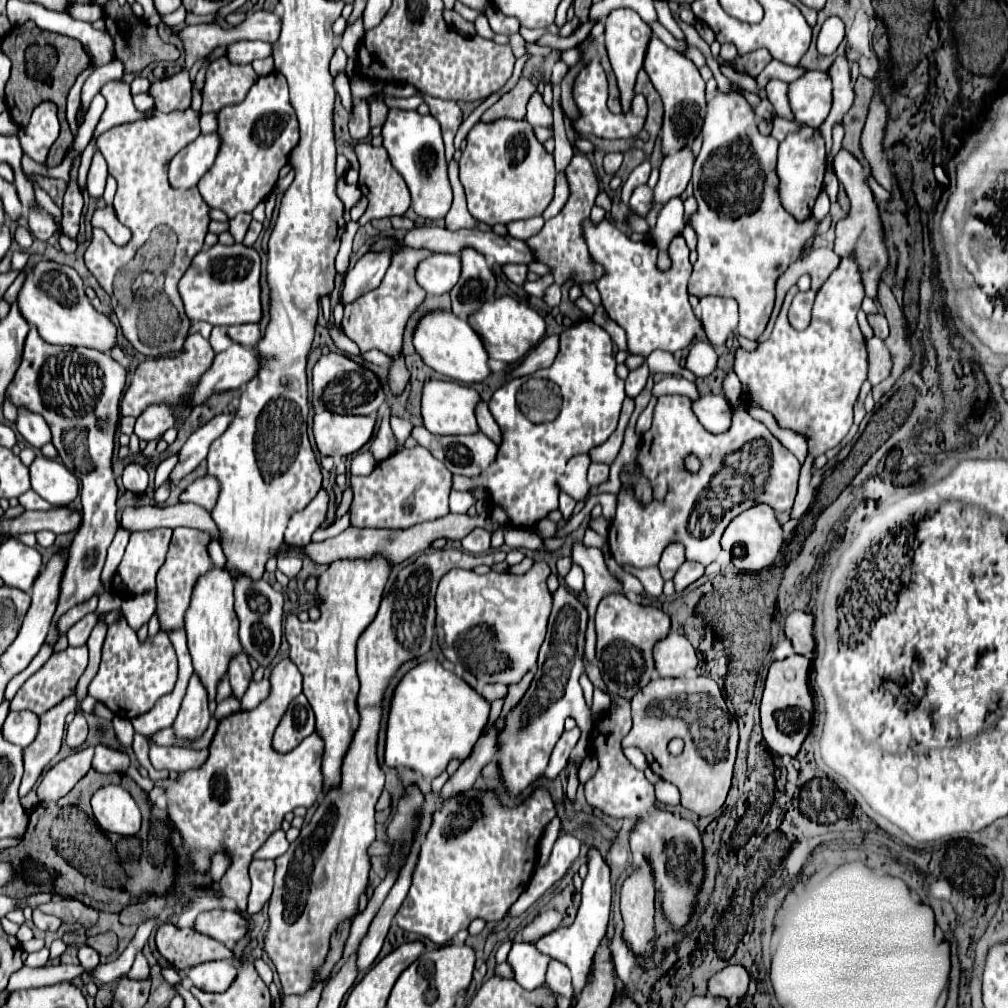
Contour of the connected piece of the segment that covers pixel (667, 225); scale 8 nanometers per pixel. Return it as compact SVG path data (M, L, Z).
M674 197L670 199L660 215L658 215L658 223L656 223L656 229L652 231L652 239L654 243L660 247L660 255L658 255L658 267L662 271L666 271L670 267L670 259L666 255L666 247L668 243L678 235L682 233L684 229L684 207L682 207L682 199L680 197Z

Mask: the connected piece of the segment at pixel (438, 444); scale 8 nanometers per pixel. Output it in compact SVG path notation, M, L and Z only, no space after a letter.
M414 427L412 437L436 459L440 459L454 475L482 475L482 471L494 463L498 455L498 445L494 445L484 433L440 437L426 431L426 427Z

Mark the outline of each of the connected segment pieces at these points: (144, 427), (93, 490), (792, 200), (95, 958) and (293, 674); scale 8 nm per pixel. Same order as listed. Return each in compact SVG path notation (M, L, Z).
M150 405L138 419L136 419L136 427L134 433L138 435L138 439L144 441L154 441L158 437L162 437L170 427L174 427L174 417L172 411L164 405Z
M30 327L22 363L6 389L6 397L14 407L26 407L42 415L52 431L52 443L58 449L62 463L82 481L82 511L84 521L78 529L66 557L66 567L60 583L58 607L50 625L46 645L58 643L60 617L90 599L90 595L102 595L104 583L100 579L106 549L110 547L118 529L116 499L118 485L112 471L112 455L116 445L116 431L120 421L120 399L126 389L126 369L110 355L86 349L86 347L58 347L46 343L34 327Z
M802 125L798 133L788 135L778 149L778 167L776 173L780 177L780 197L782 205L788 213L792 213L798 221L804 221L812 213L812 205L822 191L826 171L826 151L824 151L824 139L818 129L812 129L808 125Z
M82 945L78 951L78 959L86 969L90 969L90 967L96 967L100 963L100 953L90 945Z
M282 659L270 675L272 693L266 701L262 701L252 711L238 711L234 715L228 715L220 721L218 731L214 735L214 741L210 745L210 757L208 761L196 769L186 771L174 781L170 787L166 787L166 801L168 801L168 817L178 827L182 841L186 849L190 851L192 867L196 871L206 873L210 869L210 857L216 851L226 851L232 855L232 865L222 877L222 893L224 897L230 897L238 903L240 911L246 911L246 901L250 893L250 877L248 877L248 865L252 861L252 855L268 841L268 837L280 829L280 823L288 811L294 811L296 807L312 807L322 793L322 754L324 742L314 732L304 739L296 749L290 751L290 755L282 755L272 749L272 735L274 735L274 711L278 705L286 705L286 687L300 687L300 671L290 659Z

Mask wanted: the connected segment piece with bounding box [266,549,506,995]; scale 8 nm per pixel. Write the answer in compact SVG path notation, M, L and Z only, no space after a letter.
M442 549L444 553L424 553L398 573L392 591L382 599L376 619L358 639L358 677L360 693L356 699L360 725L342 761L342 779L338 787L326 791L300 837L276 859L274 893L270 897L270 929L266 931L266 951L280 975L284 995L304 995L316 983L318 967L330 953L330 939L344 921L358 915L358 899L368 885L368 845L374 841L374 805L384 789L384 771L380 769L376 747L382 725L382 701L390 679L400 665L430 651L436 635L434 595L438 581L454 567L474 569L478 565L496 565L506 559L502 549L488 555L470 555L460 549Z

